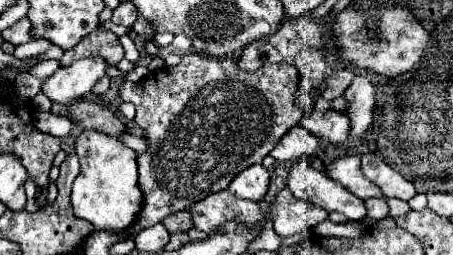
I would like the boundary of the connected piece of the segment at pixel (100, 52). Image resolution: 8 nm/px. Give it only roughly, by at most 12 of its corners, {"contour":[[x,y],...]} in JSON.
{"contour":[[96,29],[60,59],[66,67],[84,57],[104,57],[108,65],[124,59],[112,31]]}

